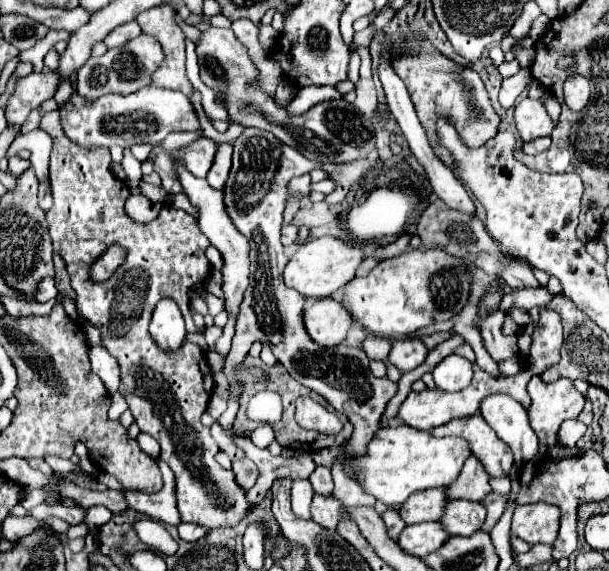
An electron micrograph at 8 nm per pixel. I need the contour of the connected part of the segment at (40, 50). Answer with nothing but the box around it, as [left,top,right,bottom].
[20,29,72,71]

